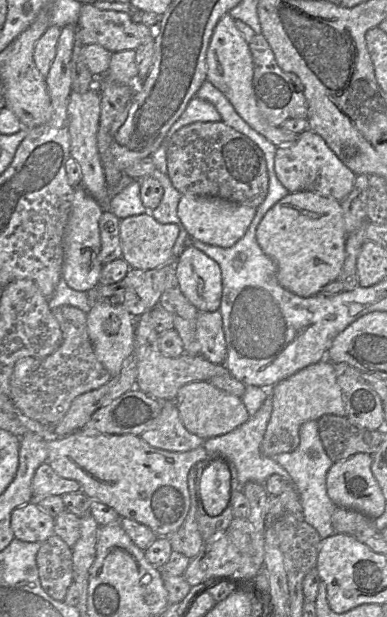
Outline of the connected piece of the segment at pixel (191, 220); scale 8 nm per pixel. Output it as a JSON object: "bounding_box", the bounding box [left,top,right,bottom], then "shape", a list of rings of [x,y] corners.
{"bounding_box":[177,194,257,248],"shape":[[[184,194],[178,204],[177,214],[192,239],[205,244],[229,248],[246,233],[257,209],[229,200]]]}

